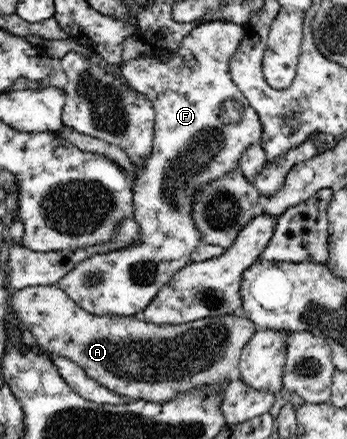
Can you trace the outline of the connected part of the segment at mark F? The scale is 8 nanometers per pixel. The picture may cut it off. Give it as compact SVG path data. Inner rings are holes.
M221 20L203 22L188 33L175 51L175 56L168 62L160 61L158 56L151 53L120 65L122 78L134 91L147 97L156 112L153 150L141 164L135 165L135 182L132 184L133 217L141 229L142 238L133 247L99 254L78 262L73 270L57 282L57 286L83 310L99 316L140 315L161 287L165 286L176 272L192 262L191 254L203 242L193 221L195 194L212 181L236 170L243 152L260 143L263 134L259 115L249 105L230 73L231 58L243 37L242 25ZM87 276L98 276L98 279L94 283L87 283Z

